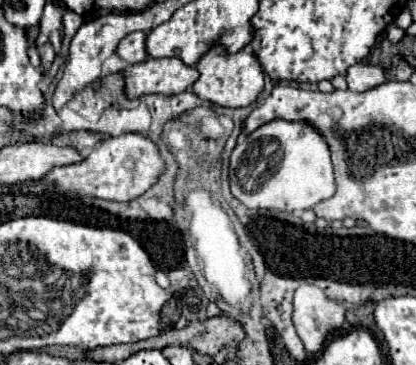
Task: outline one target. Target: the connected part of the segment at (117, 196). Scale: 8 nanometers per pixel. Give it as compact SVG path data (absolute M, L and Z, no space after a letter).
M123 134L117 138L107 138L99 142L89 156L81 162L69 166L53 168L45 180L53 182L57 190L77 190L81 196L107 198L117 202L127 202L145 194L153 184L157 184L159 176L165 172L165 160L159 148L145 134Z

